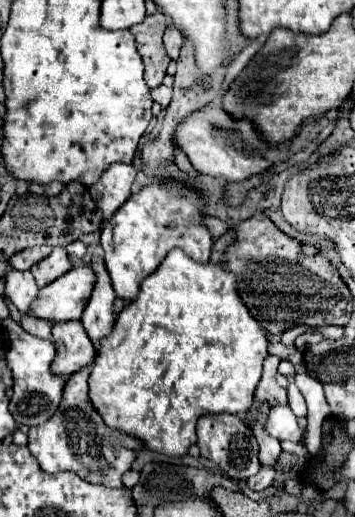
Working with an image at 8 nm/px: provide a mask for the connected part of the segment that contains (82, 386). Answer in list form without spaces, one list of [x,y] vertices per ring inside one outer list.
[[[90,367],[74,373],[66,381],[62,401],[54,417],[50,417],[50,421],[38,427],[30,427],[28,447],[46,473],[72,471],[84,481],[94,485],[122,487],[122,475],[130,471],[136,453],[126,447],[120,447],[114,439],[114,429],[104,425],[98,411],[94,411],[88,399],[88,375],[90,375]]]

